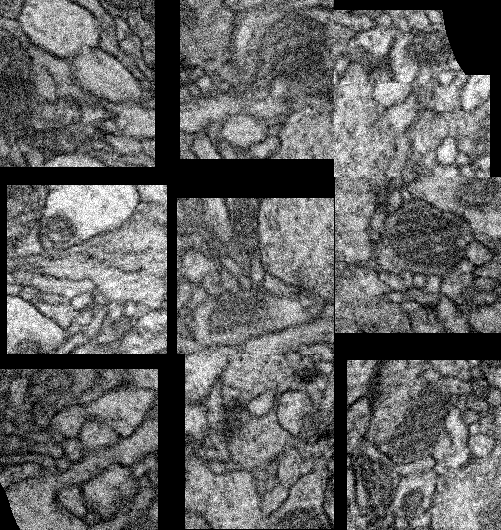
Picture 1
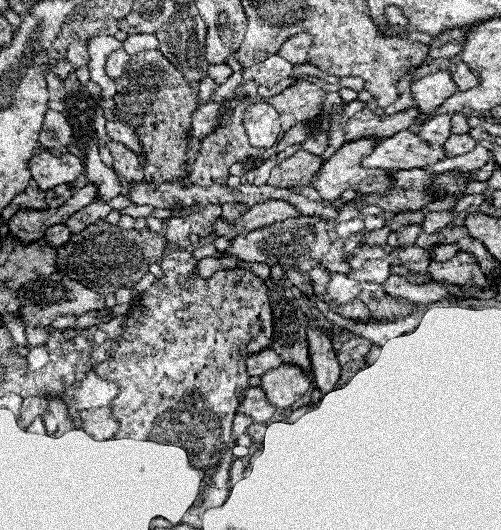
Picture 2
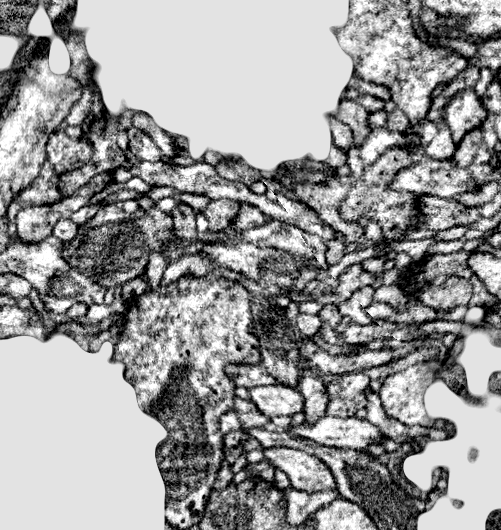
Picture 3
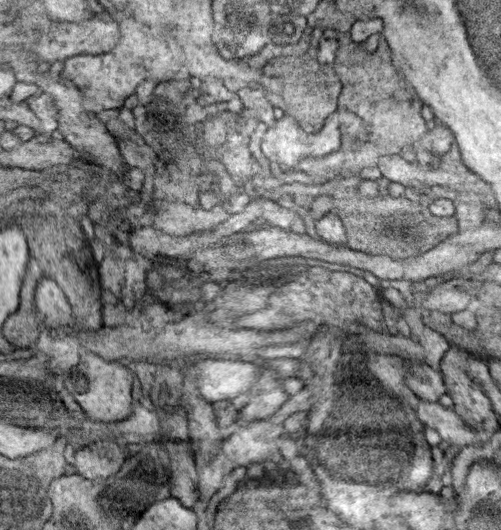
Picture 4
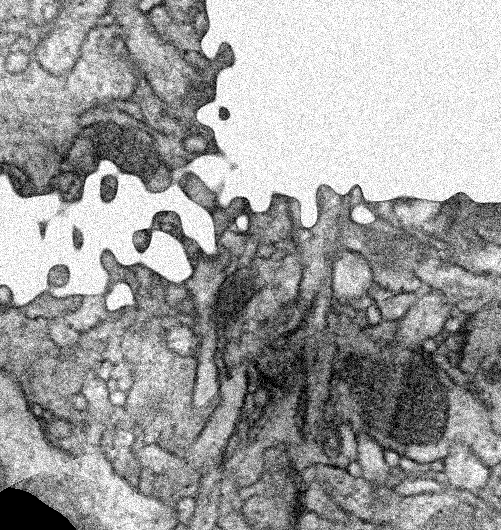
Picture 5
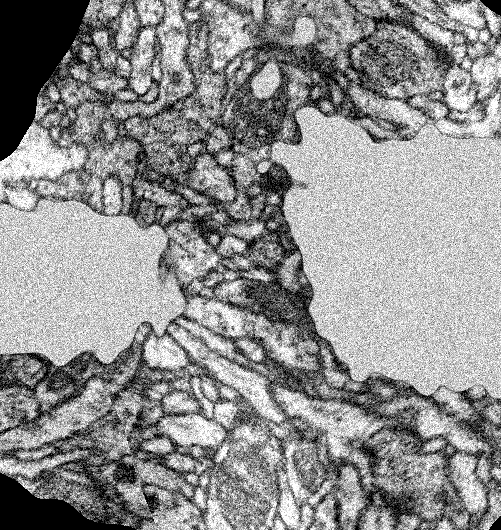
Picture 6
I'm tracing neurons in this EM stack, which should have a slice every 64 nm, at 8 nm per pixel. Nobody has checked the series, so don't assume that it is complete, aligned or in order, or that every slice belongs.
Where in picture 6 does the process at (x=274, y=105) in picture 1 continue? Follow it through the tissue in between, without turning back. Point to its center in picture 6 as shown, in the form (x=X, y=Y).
(x=180, y=402)

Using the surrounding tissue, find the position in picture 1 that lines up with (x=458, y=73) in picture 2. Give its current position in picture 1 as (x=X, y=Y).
(x=83, y=504)

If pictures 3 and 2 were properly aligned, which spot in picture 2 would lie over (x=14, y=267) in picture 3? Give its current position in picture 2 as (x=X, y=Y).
(x=3, y=278)

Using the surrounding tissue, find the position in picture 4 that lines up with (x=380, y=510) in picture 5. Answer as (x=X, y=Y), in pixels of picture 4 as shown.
(x=488, y=440)

